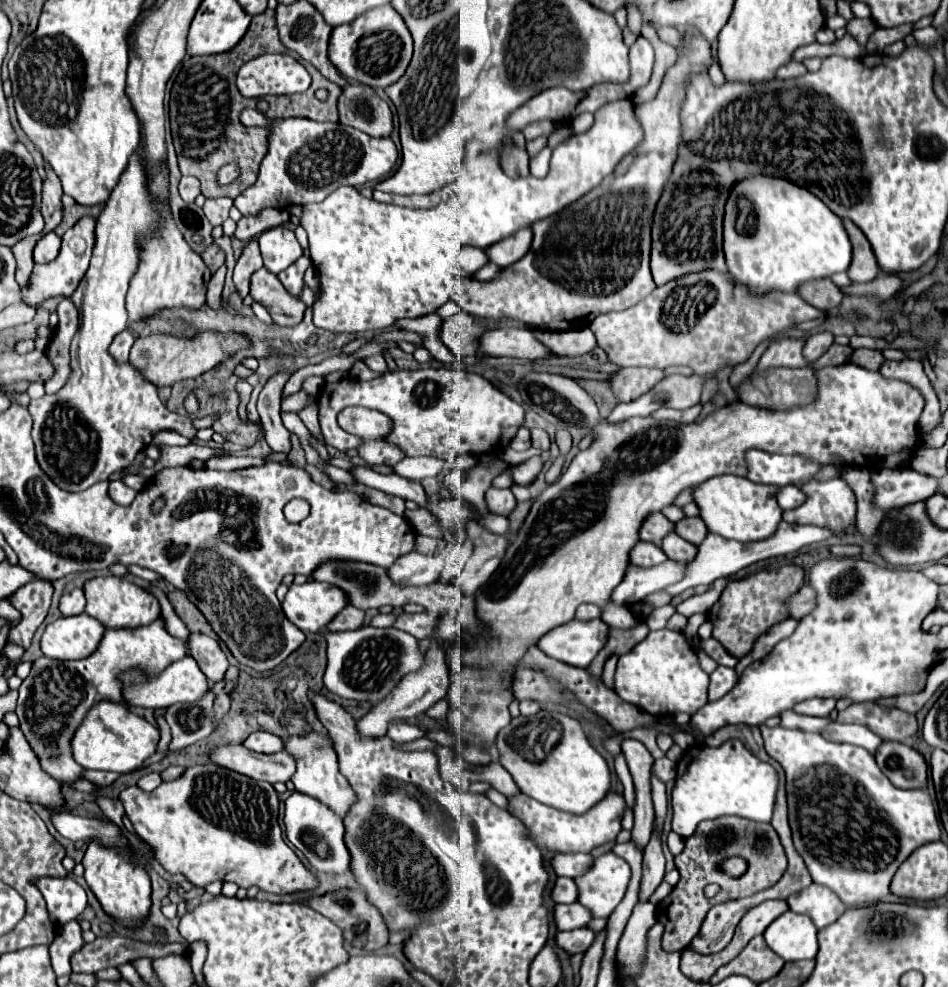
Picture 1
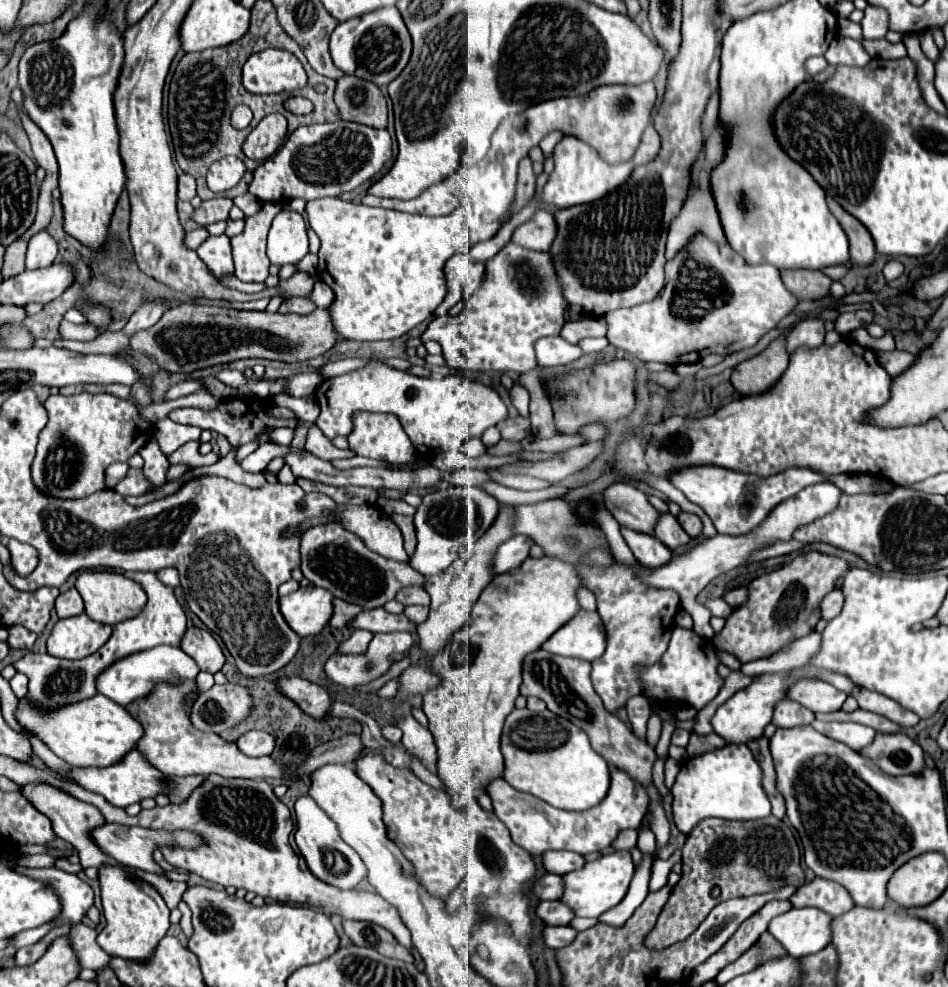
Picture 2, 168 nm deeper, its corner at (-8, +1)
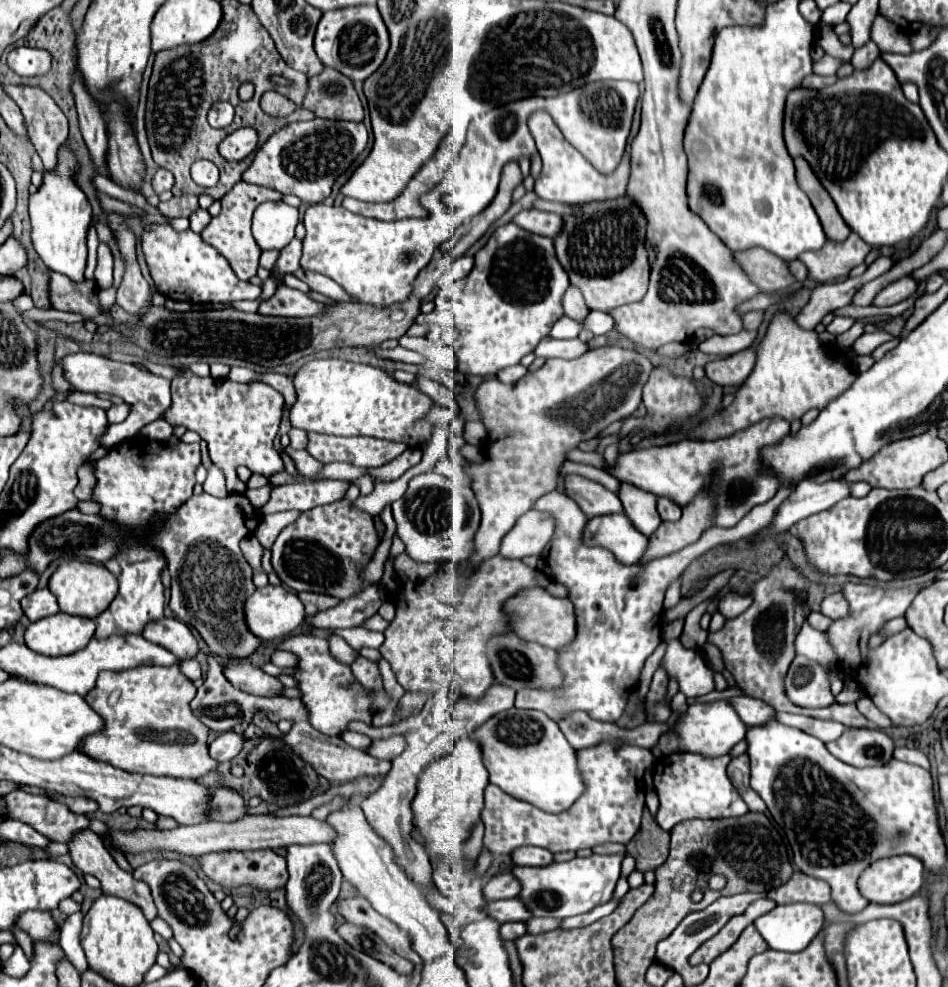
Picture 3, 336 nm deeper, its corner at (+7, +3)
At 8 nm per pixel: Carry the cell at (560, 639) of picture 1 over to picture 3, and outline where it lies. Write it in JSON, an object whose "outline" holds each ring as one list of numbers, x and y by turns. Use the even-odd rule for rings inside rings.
{"outline":[[540,587,522,589,514,597,510,597,504,603,504,613,508,615,510,627,514,629,518,637,522,637,524,641,540,643,550,649,564,647,576,635,576,617,574,617,574,607,570,605,570,601,562,597,552,597,546,589,540,589]]}

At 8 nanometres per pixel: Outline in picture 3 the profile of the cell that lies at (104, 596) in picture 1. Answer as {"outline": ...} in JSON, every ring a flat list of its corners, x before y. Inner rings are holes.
{"outline":[[70,559,70,561,64,561,58,565,58,569,54,571,54,575,48,581,48,589,56,597,62,613,96,619,104,609,108,609,108,605,116,597,118,581,104,565,88,563,88,561,82,563,78,559]]}

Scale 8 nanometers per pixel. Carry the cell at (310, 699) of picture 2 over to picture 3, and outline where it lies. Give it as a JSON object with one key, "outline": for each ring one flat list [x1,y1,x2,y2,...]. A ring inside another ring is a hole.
{"outline":[[228,661,226,665,222,665,222,671,224,677,228,677,228,681,234,687,252,695,274,697,278,689,282,689,276,677,262,673,258,667,250,665,248,661]]}

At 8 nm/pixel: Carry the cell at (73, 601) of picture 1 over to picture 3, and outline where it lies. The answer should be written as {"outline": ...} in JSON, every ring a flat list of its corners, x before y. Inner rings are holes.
{"outline":[[36,589,34,593,26,595,20,601,20,605,22,605,24,615,30,621,38,621,38,619,50,617,50,615,56,615,60,611,58,603,56,603,56,597,48,589]]}

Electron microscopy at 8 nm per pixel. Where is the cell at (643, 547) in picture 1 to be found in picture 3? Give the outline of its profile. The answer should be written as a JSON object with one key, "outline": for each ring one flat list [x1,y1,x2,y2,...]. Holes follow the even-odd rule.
{"outline":[[622,513,590,519,584,527,582,541,588,547,598,545,608,549,622,565,638,563,648,545,648,537,644,537]]}

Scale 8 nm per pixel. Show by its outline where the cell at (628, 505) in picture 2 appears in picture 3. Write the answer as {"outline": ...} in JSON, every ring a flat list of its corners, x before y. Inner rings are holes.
{"outline":[[564,475,564,493,584,509,584,515,588,519,598,515,612,515,622,513,620,499,616,493,608,491,604,485,590,481,580,475]]}

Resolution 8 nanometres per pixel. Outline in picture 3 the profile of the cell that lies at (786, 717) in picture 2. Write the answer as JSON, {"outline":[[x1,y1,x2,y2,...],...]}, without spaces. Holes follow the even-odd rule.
{"outline":[[742,695,742,697,730,697,730,701,732,701,730,705,734,707,734,711,738,713,738,717,742,719,742,723,746,727,762,725,762,723,774,719,774,709,770,705,764,705,764,701,760,701,760,699]]}

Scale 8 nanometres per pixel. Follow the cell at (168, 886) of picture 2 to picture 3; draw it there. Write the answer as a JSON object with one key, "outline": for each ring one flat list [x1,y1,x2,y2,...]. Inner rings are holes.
{"outline":[[86,829,86,831,78,833,78,835,74,835,74,839,68,843,68,847,70,847,70,855,72,855,74,865,76,865,78,869,82,869,84,873,94,875,94,877,102,883,102,893,104,893,104,895,120,897,120,899,126,899,126,901,134,903,136,907,142,909,142,913,144,913,144,917,146,917,148,921,152,921,152,919,156,917,156,905,154,905,154,901,152,901,152,895,150,895,150,891,148,891,148,885,136,881,130,873,122,871,122,869,116,865,116,861,112,859,112,855,108,853,108,849,104,847,102,839,100,839,96,833,92,833,90,829]]}

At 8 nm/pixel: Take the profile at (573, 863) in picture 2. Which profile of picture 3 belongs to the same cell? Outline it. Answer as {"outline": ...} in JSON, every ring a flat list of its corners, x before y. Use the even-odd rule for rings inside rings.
{"outline":[[520,847,510,853,514,865,526,865,526,867,540,867,552,863,552,853,542,847]]}

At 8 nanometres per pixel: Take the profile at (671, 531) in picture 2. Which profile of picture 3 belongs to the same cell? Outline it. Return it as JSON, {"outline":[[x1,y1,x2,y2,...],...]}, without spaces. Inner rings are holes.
{"outline":[[620,483,618,497,620,497,624,513,632,521,632,525,640,533,650,537,662,523,662,519,656,511,656,495,642,491,632,483]]}

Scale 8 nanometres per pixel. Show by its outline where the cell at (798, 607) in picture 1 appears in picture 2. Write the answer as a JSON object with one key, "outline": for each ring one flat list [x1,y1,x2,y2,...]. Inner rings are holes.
{"outline":[[833,589,831,593,827,593,827,595,821,599,821,605,819,605,819,609,821,609,821,619,825,619,825,621,833,619,835,615,839,615,841,607,843,607,843,593,841,593,839,589]]}

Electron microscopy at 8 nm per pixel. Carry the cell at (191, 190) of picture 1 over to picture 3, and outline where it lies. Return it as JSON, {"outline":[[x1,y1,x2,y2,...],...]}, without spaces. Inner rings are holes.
{"outline":[[158,169,154,179,152,179,152,185,154,185,154,191,156,193,162,193,162,191,170,191,172,185,174,185,174,177,170,171,164,171,164,169]]}

